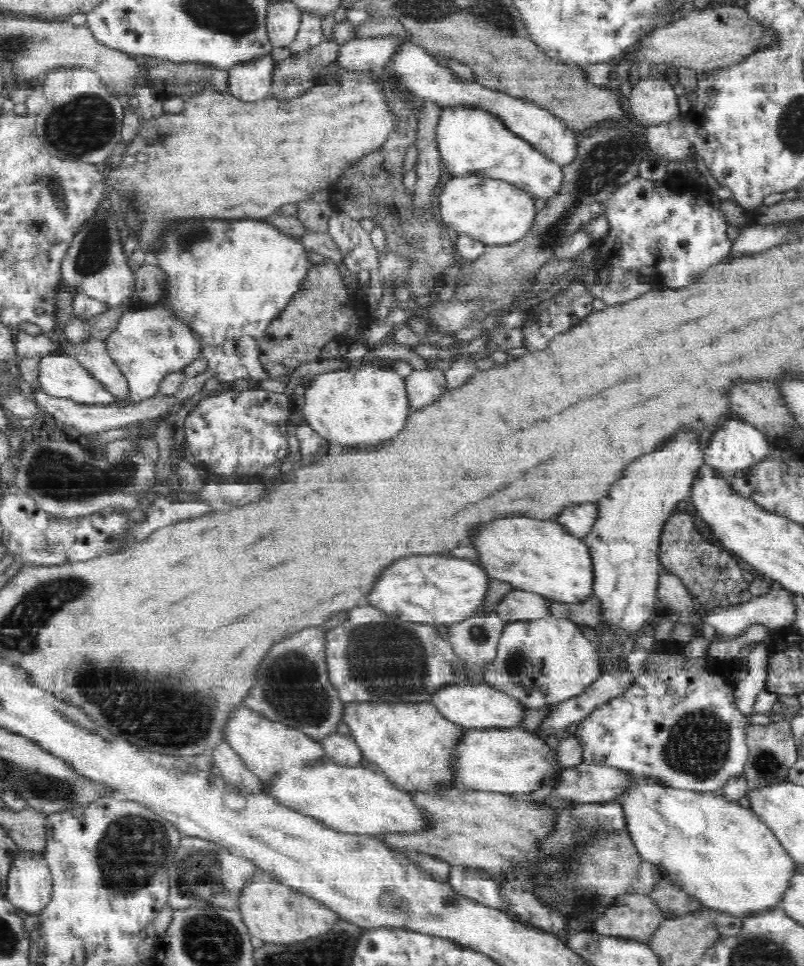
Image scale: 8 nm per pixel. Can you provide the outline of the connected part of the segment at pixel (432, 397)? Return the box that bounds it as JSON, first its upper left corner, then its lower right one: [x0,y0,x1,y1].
[405,367,446,412]

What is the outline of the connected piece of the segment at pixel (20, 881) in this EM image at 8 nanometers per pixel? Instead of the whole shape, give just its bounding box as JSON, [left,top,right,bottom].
[5,851,53,915]

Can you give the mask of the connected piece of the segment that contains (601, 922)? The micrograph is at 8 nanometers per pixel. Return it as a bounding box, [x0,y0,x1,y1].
[592,895,664,942]

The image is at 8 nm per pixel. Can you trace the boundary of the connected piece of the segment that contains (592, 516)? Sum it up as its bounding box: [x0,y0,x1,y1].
[558,502,598,539]

